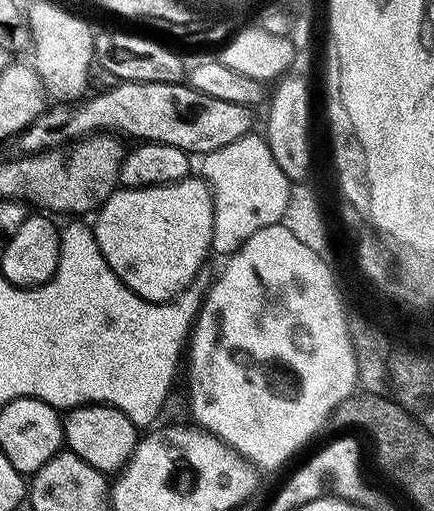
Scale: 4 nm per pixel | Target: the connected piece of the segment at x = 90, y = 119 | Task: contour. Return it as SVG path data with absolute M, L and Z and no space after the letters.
M119 81L111 89L95 94L95 97L87 96L69 107L62 103L51 104L24 132L18 134L17 150L24 155L45 152L59 148L65 142L64 138L75 141L97 131L111 131L138 137L134 139L145 142L168 143L191 155L209 155L212 150L247 138L244 136L254 123L251 106L213 98L189 83Z

